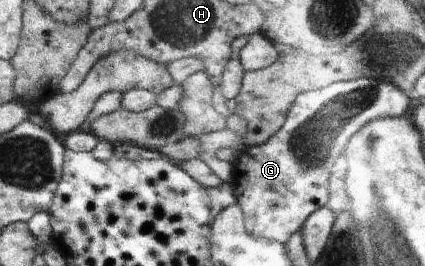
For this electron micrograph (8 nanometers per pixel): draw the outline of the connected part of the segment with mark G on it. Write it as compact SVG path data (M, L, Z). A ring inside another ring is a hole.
M357 77L341 83L333 83L321 91L301 92L293 101L285 123L261 145L246 146L236 153L230 185L236 202L244 215L244 226L255 237L276 241L285 245L289 238L302 229L307 217L327 201L329 167L339 157L347 140L367 121L376 117L401 117L409 107L409 97L389 85L389 81L377 81L373 77Z

